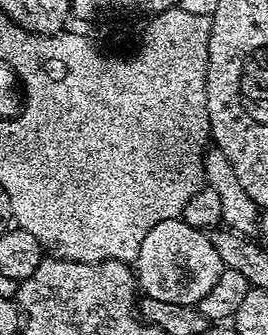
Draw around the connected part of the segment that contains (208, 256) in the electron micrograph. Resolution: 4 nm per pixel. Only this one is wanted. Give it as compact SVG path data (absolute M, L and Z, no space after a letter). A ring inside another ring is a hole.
M180 218L151 227L133 262L138 288L146 297L165 303L196 306L215 287L224 265L204 230L188 227Z

